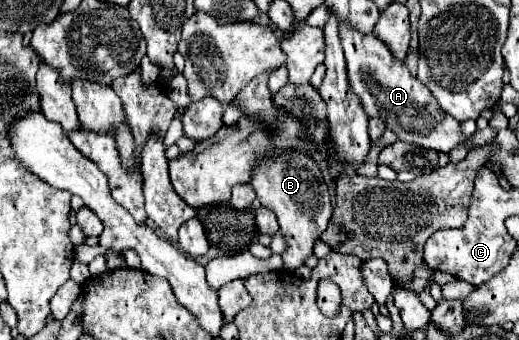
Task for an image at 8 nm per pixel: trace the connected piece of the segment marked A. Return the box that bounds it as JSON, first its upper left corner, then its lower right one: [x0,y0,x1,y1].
[341,22,467,152]

